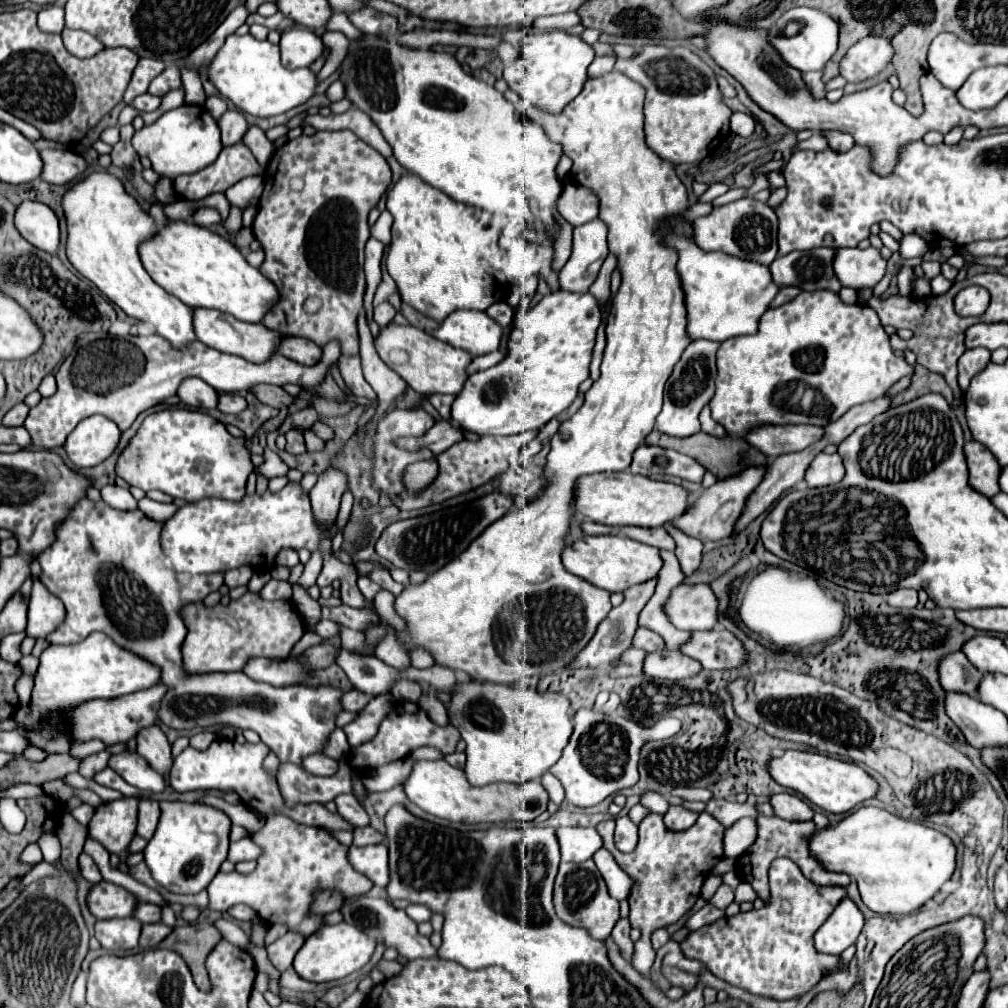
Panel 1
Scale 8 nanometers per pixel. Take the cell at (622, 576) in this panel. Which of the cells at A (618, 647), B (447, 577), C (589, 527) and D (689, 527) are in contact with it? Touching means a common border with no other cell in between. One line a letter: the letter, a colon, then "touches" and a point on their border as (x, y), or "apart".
A: touches (638, 583)
B: touches (580, 575)
C: touches (600, 534)
D: apart

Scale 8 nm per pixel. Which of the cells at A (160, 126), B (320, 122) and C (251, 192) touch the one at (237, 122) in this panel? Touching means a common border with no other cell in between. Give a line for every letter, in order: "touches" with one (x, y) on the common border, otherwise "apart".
A: touches (220, 134)
B: apart
C: apart

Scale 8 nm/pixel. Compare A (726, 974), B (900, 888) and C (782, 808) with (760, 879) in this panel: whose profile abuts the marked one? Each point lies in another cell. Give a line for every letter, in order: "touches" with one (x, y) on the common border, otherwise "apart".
A: touches (801, 873)
B: touches (820, 861)
C: touches (793, 820)

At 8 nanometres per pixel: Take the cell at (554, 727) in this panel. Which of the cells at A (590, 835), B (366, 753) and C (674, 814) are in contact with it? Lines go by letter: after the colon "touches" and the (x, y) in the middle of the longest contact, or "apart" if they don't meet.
A: apart
B: touches (455, 729)
C: apart

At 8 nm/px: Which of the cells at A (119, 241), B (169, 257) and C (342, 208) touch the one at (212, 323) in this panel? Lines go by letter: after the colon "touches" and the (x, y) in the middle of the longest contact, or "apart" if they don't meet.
A: touches (193, 325)
B: touches (227, 314)
C: touches (274, 328)

